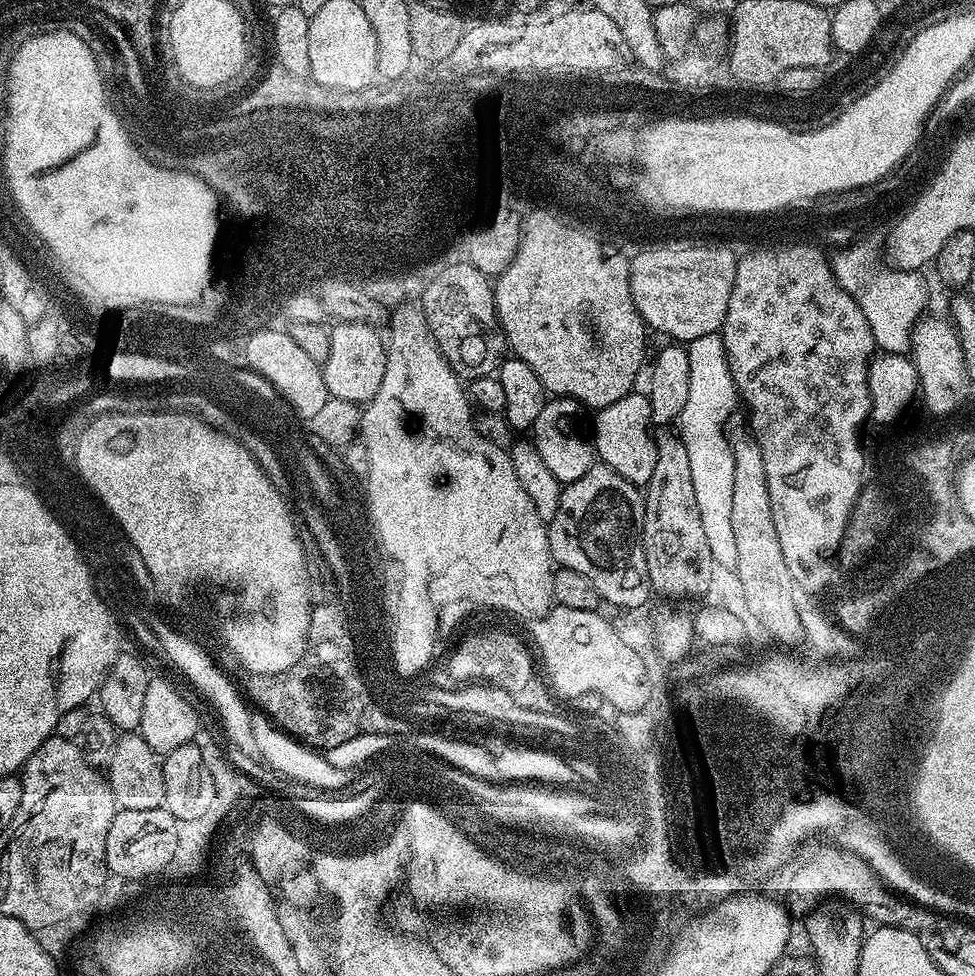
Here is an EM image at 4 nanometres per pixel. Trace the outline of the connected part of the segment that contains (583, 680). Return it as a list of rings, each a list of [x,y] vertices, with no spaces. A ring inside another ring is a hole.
[[[553,605],[544,616],[539,616],[529,623],[528,628],[540,652],[542,664],[546,668],[549,683],[553,689],[564,692],[568,700],[589,696],[594,690],[602,690],[614,704],[624,710],[634,710],[645,700],[648,694],[646,681],[650,678],[650,666],[647,659],[638,660],[616,636],[616,644],[606,642],[606,646],[588,644],[590,640],[582,640],[584,628],[584,613],[570,607]],[[592,648],[598,648],[594,654]],[[604,650],[604,656],[602,656]]]

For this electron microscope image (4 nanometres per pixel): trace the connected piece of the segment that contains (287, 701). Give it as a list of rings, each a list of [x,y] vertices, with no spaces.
[[[323,642],[313,643],[294,666],[278,674],[248,674],[243,678],[243,695],[287,736],[311,749],[340,748],[359,736],[374,738],[376,728],[388,728],[380,708],[364,696],[348,656]]]

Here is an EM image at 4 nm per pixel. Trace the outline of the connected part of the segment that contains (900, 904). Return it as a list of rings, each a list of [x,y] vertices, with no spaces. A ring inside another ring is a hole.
[[[807,844],[799,849],[796,856],[797,864],[789,871],[791,874],[784,886],[786,894],[784,900],[791,915],[798,914],[800,918],[805,917],[821,905],[822,896],[836,893],[869,921],[874,920],[876,921],[874,923],[881,927],[915,932],[917,927],[925,925],[926,917],[932,910],[915,907],[904,896],[888,888],[879,875],[859,855],[836,846],[818,844],[812,847]]]

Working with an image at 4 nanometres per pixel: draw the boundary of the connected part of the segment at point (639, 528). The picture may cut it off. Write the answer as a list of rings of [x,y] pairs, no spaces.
[[[593,463],[592,468],[582,474],[582,478],[561,491],[558,514],[554,514],[547,525],[552,558],[559,567],[578,570],[578,574],[590,578],[605,605],[617,604],[624,608],[620,610],[640,610],[645,607],[643,604],[648,596],[653,595],[653,591],[644,553],[644,492],[637,485],[631,484],[622,478],[622,474],[610,470],[606,465]]]

